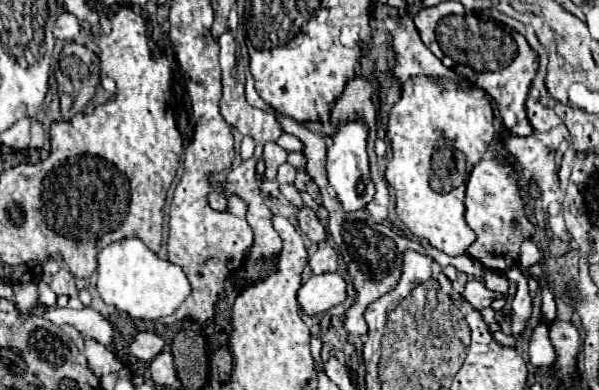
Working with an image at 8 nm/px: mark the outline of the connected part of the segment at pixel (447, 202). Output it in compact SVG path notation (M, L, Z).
M417 75L413 79L407 79L403 83L401 99L393 105L387 125L387 139L391 141L391 159L387 163L387 181L395 191L395 213L399 221L413 233L415 239L425 239L429 245L437 247L439 251L447 255L465 255L467 247L475 241L473 229L465 223L465 179L461 183L443 185L441 181L433 179L431 171L431 155L435 153L435 147L441 143L451 143L451 147L465 153L467 159L467 173L473 169L475 163L481 161L483 153L487 151L489 143L493 141L495 127L493 127L493 109L487 95L481 95L473 89L463 89L459 83L455 87L449 87L447 77L429 77L429 75Z

